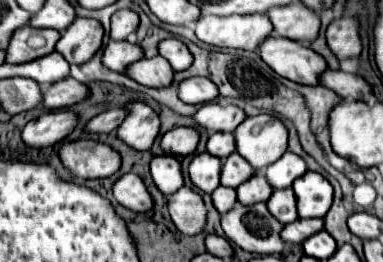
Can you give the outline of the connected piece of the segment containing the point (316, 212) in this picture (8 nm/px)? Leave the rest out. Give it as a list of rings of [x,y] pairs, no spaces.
[[[305,172],[305,176],[293,182],[297,196],[299,218],[323,218],[333,202],[333,186],[317,172]]]

